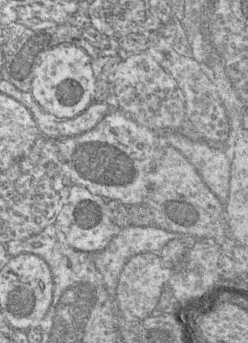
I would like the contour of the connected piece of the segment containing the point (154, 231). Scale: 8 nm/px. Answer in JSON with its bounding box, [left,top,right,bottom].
[92,224,199,299]

